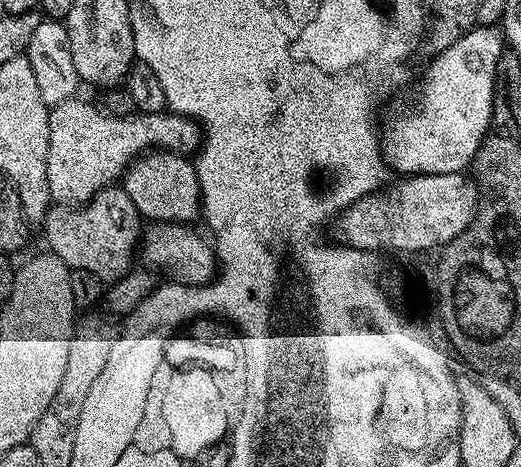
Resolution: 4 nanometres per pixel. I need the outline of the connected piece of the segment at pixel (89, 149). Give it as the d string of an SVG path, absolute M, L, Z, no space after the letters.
M72 98L49 111L49 194L59 206L82 206L103 188L122 181L124 172L148 150L191 154L200 147L201 128L189 116L166 111L110 116L95 107L90 99Z

